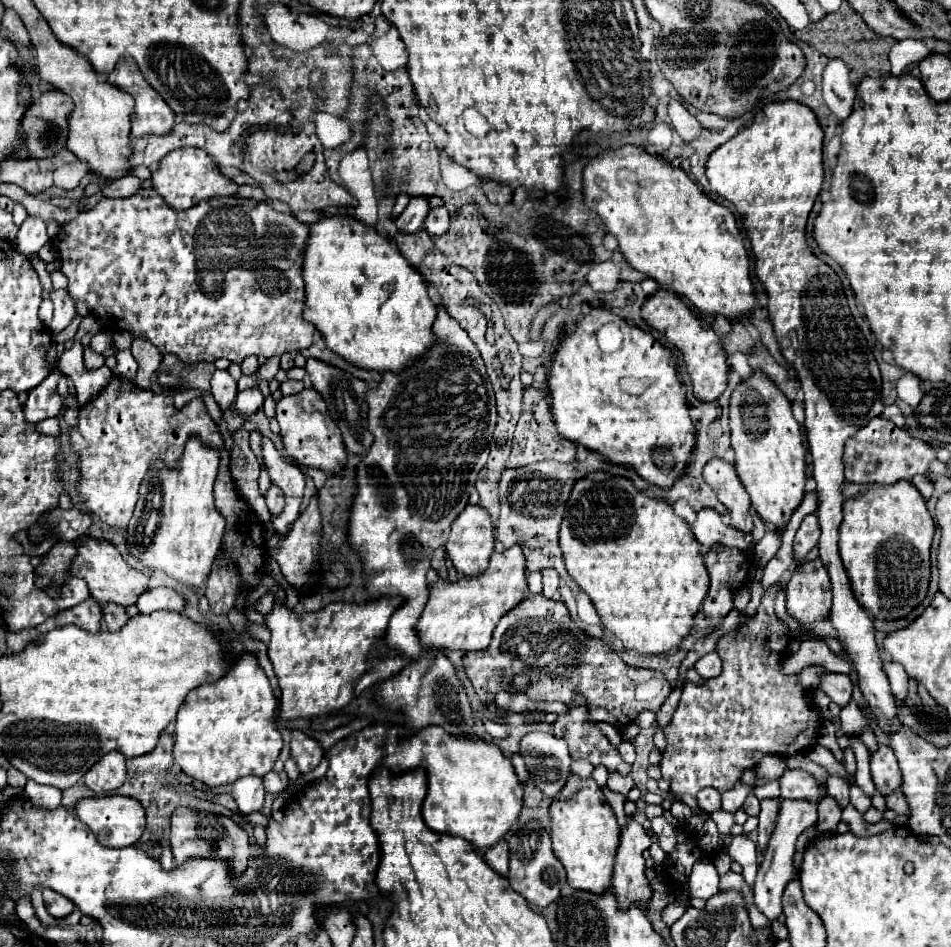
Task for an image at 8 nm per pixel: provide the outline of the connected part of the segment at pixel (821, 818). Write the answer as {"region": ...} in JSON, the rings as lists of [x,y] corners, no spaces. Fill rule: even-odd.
{"region":[[[830,796],[822,798],[818,802],[818,832],[820,834],[832,834],[836,832],[836,824],[840,822],[840,814],[842,814],[842,808],[838,806],[838,802]]]}

